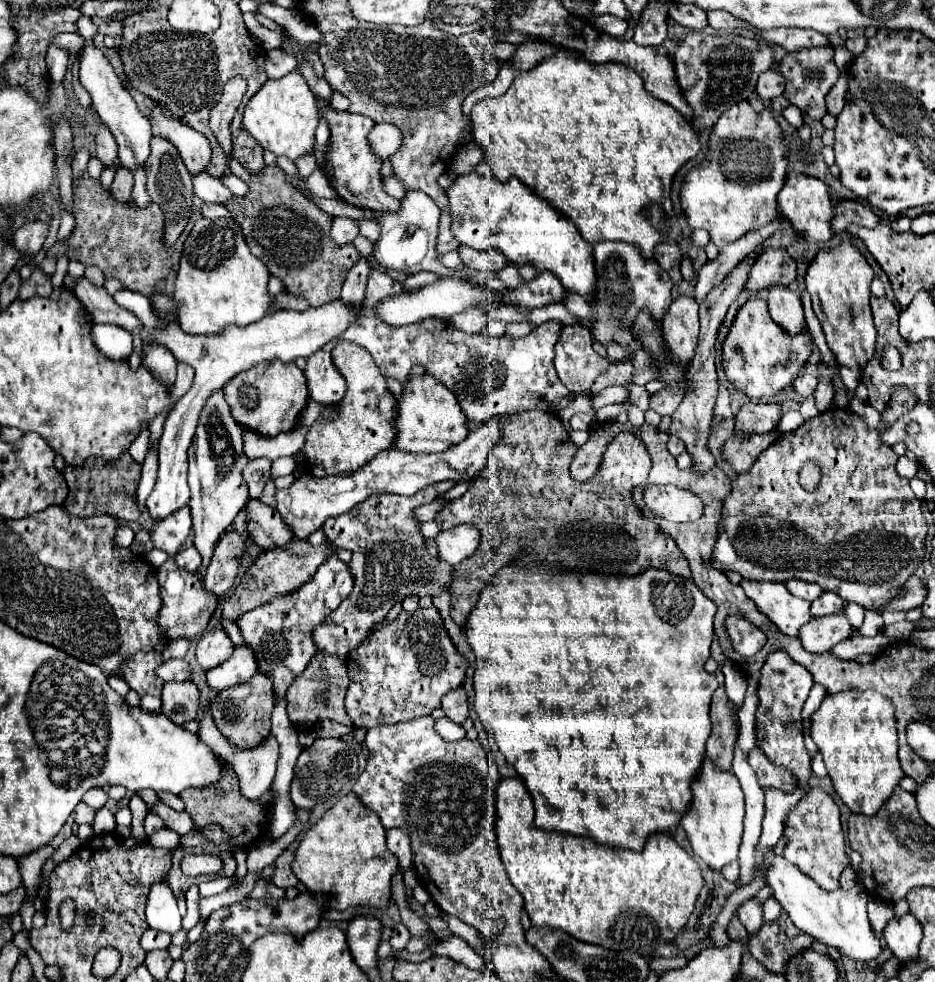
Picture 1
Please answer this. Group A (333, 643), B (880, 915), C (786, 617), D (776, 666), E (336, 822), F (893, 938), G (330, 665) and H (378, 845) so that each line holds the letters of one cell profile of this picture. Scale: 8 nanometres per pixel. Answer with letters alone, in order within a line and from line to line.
A
B
C
D
E H
F
G

